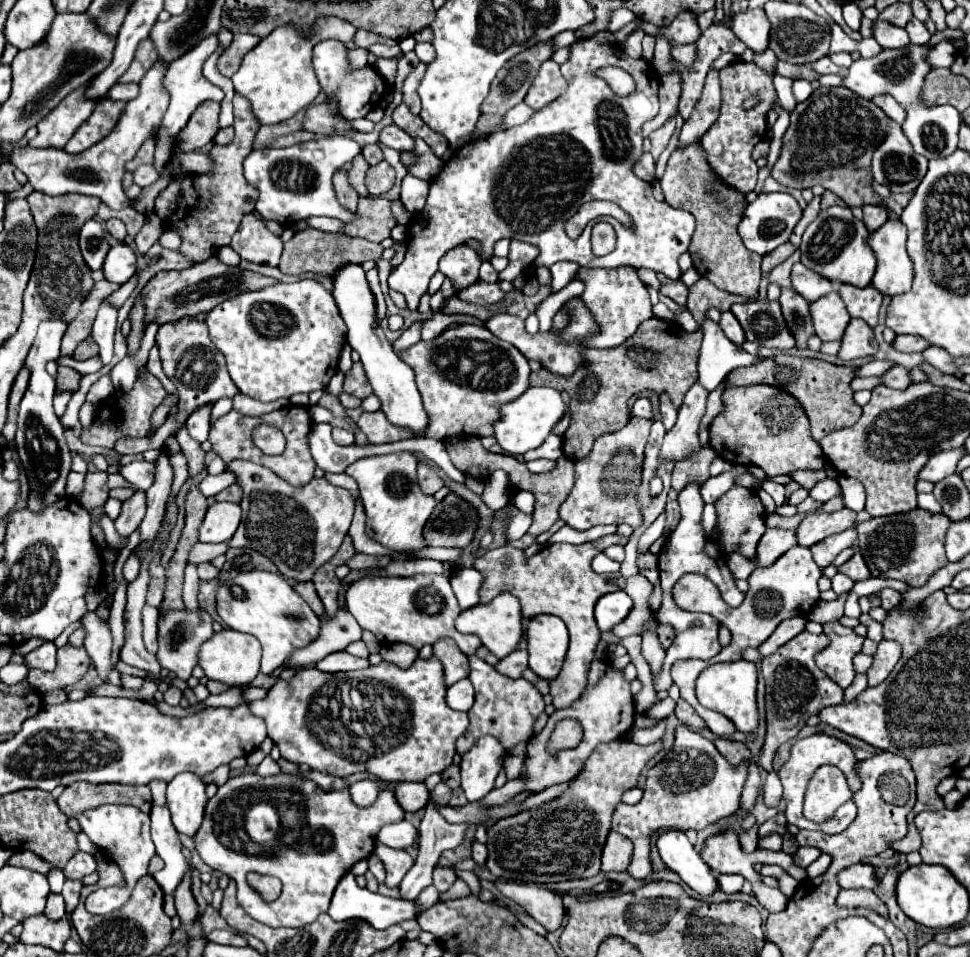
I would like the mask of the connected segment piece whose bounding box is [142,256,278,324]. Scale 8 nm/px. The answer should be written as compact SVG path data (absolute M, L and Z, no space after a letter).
M216 256L208 258L206 262L198 262L186 270L162 270L158 272L142 290L144 304L146 304L146 324L156 320L158 324L172 322L186 314L206 314L216 304L234 298L242 292L260 290L266 286L276 284L276 278L262 276L252 270L242 270L240 266L228 266L220 262Z

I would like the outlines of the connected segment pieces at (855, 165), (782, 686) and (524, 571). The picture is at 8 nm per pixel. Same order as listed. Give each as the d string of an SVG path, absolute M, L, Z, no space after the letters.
M820 86L810 96L810 114L790 114L790 120L792 122L784 134L784 146L780 158L772 168L772 176L780 184L788 188L800 188L800 190L820 184L826 190L840 196L850 208L864 206L864 204L886 206L882 198L874 192L872 174L870 174L870 158L874 150L882 144L882 138L886 138L886 130L890 122L890 118L876 104L854 94L852 90L846 90L846 86L838 86L838 88Z
M808 630L794 636L788 644L784 644L778 652L772 656L766 656L762 660L762 676L766 680L766 742L762 748L762 756L758 758L758 764L764 770L772 770L772 758L780 744L788 742L792 736L796 736L796 730L804 726L808 716L818 714L822 708L840 704L844 700L844 690L832 680L826 678L826 674L814 664L814 654L828 646L826 634L810 634Z
M612 534L612 536L602 536L602 538L598 538L598 540L594 540L594 542L586 542L586 544L580 544L580 546L574 546L574 544L550 544L550 546L546 546L546 548L542 548L538 554L534 554L532 558L524 558L522 550L516 550L516 548L512 548L512 546L502 546L502 548L496 548L496 550L488 550L484 556L476 558L476 562L474 562L474 568L480 570L480 572L484 574L484 584L482 584L482 588L480 588L480 602L482 602L482 604L484 604L484 602L490 602L490 600L494 598L494 594L500 594L502 590L508 590L508 592L512 592L514 596L518 596L518 600L520 600L520 604L522 604L522 616L524 616L524 618L532 618L532 616L538 616L538 614L554 614L554 616L562 618L564 624L568 626L568 632L570 632L570 650L568 650L568 654L566 654L566 662L564 662L564 668L562 668L560 676L558 676L556 680L550 680L550 694L554 696L554 702L552 702L552 704L554 704L556 708L572 706L572 704L582 696L582 690L584 690L584 686L586 686L586 682L588 682L588 670L590 670L590 664L592 664L592 658L594 658L596 646L598 646L598 642L600 642L600 630L598 630L596 620L594 620L594 604L596 604L596 600L598 600L600 596L608 594L608 592L616 592L616 590L620 590L618 580L620 580L621 574L619 572L612 574L596 574L596 572L592 570L590 562L592 562L592 558L594 558L596 554L600 554L606 546L610 546L610 544L622 544L622 546L624 546L626 540L628 540L628 538L622 538L622 536Z

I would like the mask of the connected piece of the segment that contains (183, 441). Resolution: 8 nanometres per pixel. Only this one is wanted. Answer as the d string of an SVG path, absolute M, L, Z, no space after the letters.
M182 426L182 428L176 432L176 440L178 440L182 452L184 452L186 458L188 458L190 476L198 474L198 472L204 468L204 450L202 450L200 442L194 442L194 438L190 438L186 426Z

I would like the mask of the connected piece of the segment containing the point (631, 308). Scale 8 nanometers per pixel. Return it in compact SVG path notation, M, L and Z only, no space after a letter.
M580 268L576 278L584 280L586 290L582 292L582 298L602 328L602 332L588 342L588 346L592 346L592 348L620 346L626 338L630 338L636 332L640 322L654 316L646 284L638 278L636 270L630 270L630 268L614 268L614 270Z

